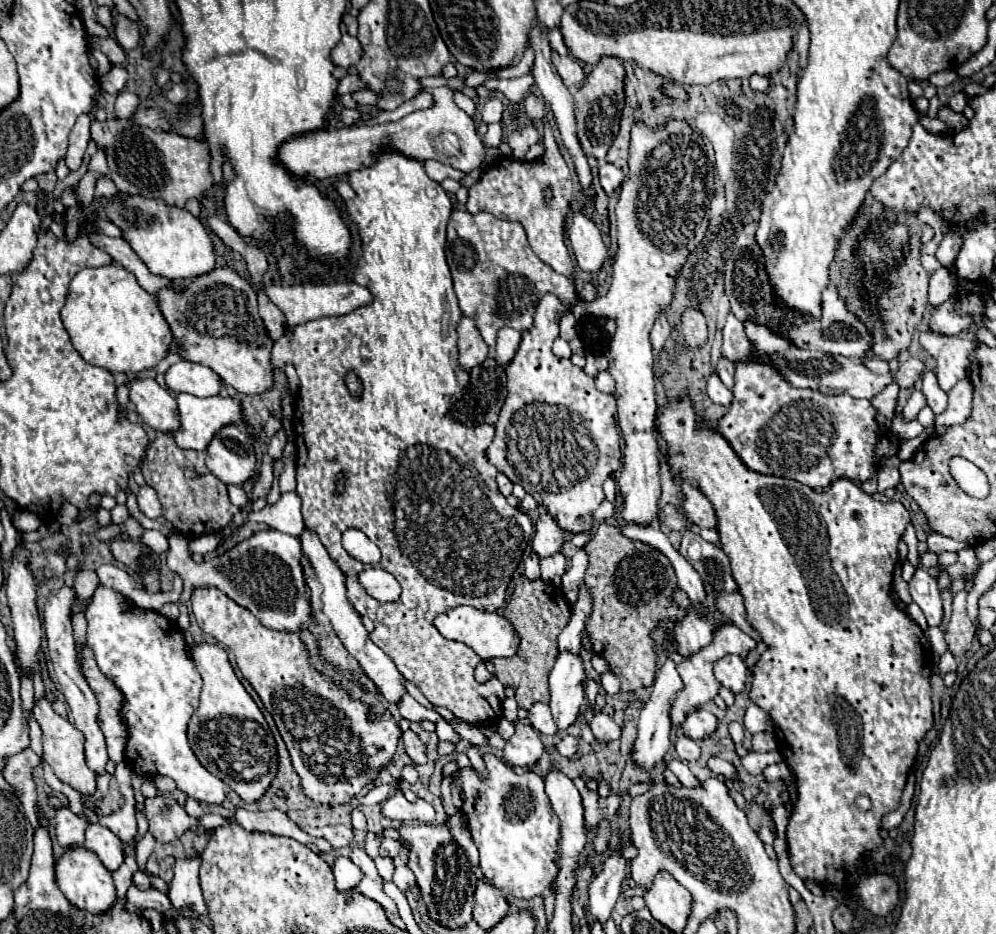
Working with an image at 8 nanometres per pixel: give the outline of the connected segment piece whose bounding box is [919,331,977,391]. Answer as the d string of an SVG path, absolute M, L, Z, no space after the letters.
M933 331L921 333L919 343L929 355L933 355L935 373L943 391L949 391L959 379L967 375L971 353L977 345L973 339L975 333L965 333L955 337L947 337Z

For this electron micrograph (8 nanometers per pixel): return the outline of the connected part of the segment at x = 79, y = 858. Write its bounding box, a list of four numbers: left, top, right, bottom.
[55,847,117,915]

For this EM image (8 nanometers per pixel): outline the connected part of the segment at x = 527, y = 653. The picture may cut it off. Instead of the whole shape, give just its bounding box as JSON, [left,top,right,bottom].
[491,579,571,709]

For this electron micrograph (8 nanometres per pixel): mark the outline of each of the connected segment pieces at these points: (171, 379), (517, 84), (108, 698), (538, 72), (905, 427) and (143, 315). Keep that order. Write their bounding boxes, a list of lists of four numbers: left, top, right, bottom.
[[165,361,221,397],[484,73,534,103],[79,645,129,763],[529,25,595,201],[891,413,923,439],[61,263,173,375]]

